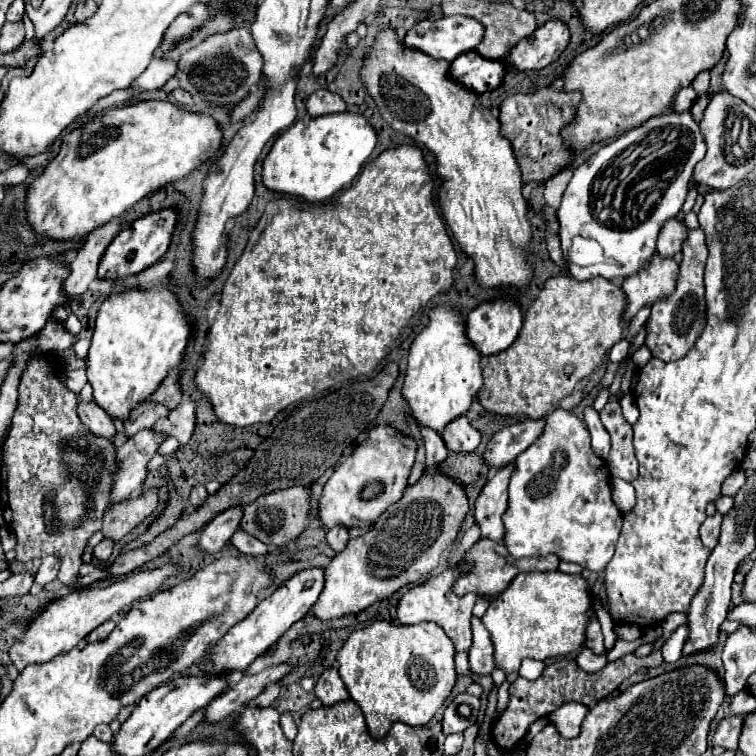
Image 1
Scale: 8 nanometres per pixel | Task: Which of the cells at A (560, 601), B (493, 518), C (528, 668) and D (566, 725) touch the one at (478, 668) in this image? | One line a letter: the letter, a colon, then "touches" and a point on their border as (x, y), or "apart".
A: touches (490, 639)
B: apart
C: apart
D: apart

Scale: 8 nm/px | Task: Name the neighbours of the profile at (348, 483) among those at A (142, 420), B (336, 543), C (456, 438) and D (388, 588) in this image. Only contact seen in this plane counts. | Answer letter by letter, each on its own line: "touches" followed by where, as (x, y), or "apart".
A: apart
B: touches (338, 524)
C: apart
D: touches (388, 506)

